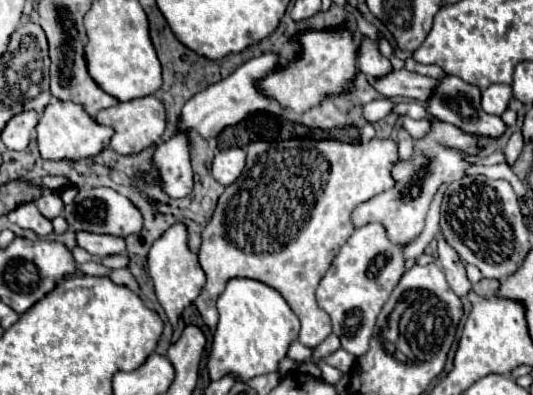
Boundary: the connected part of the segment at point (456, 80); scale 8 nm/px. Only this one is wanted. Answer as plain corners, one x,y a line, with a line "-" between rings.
445,73
441,79
437,79
437,87
435,87
435,93
431,95
431,101
427,101
427,111
441,119
441,121
447,121
447,123
453,123
457,125
459,129
467,131
467,133
475,133
475,135
483,135
483,137
501,137
505,133
505,123
501,121
501,117
495,117
495,115
489,115
483,111
481,107
481,89
477,85
471,85
471,83
465,83
461,77
455,77
455,75
449,75

